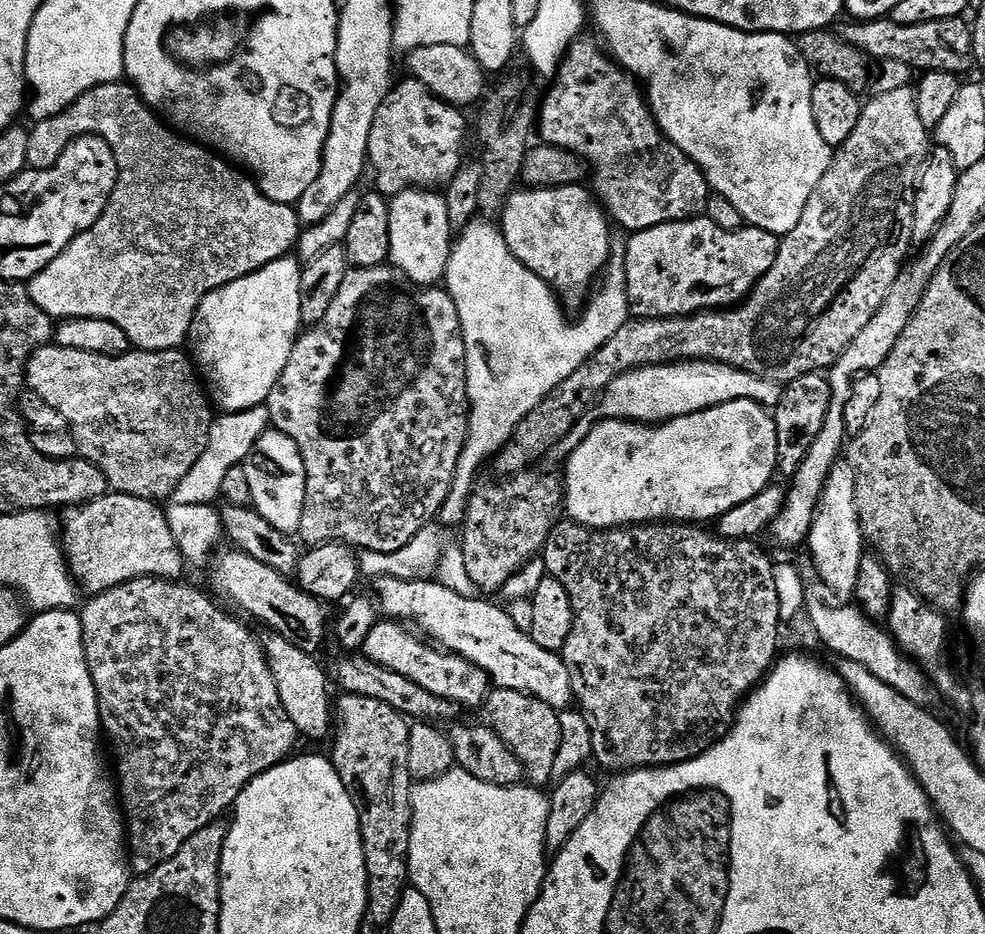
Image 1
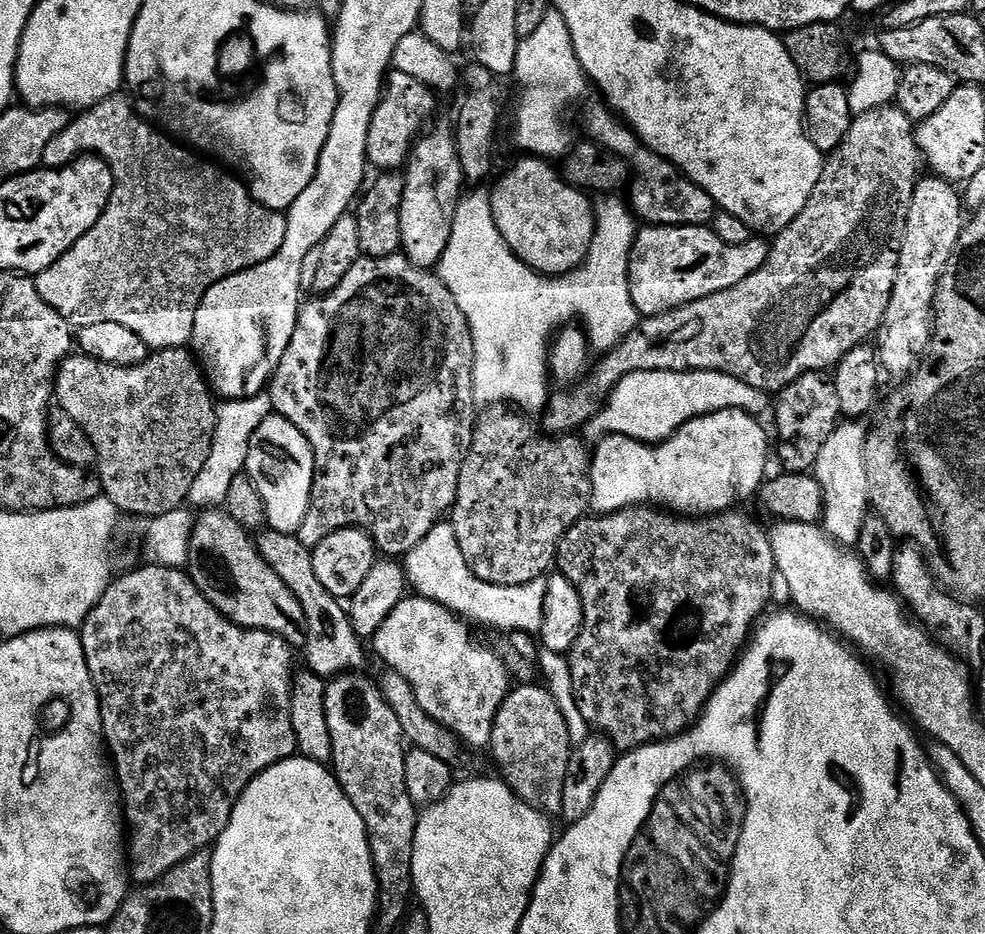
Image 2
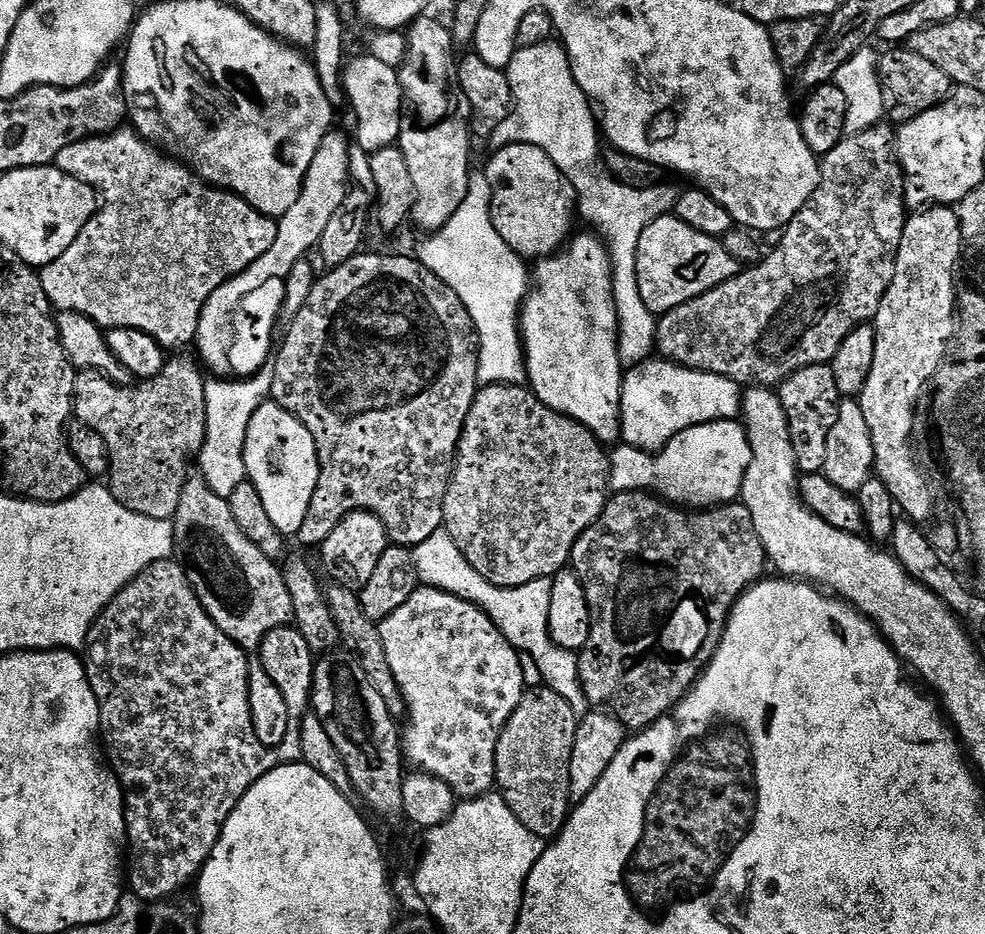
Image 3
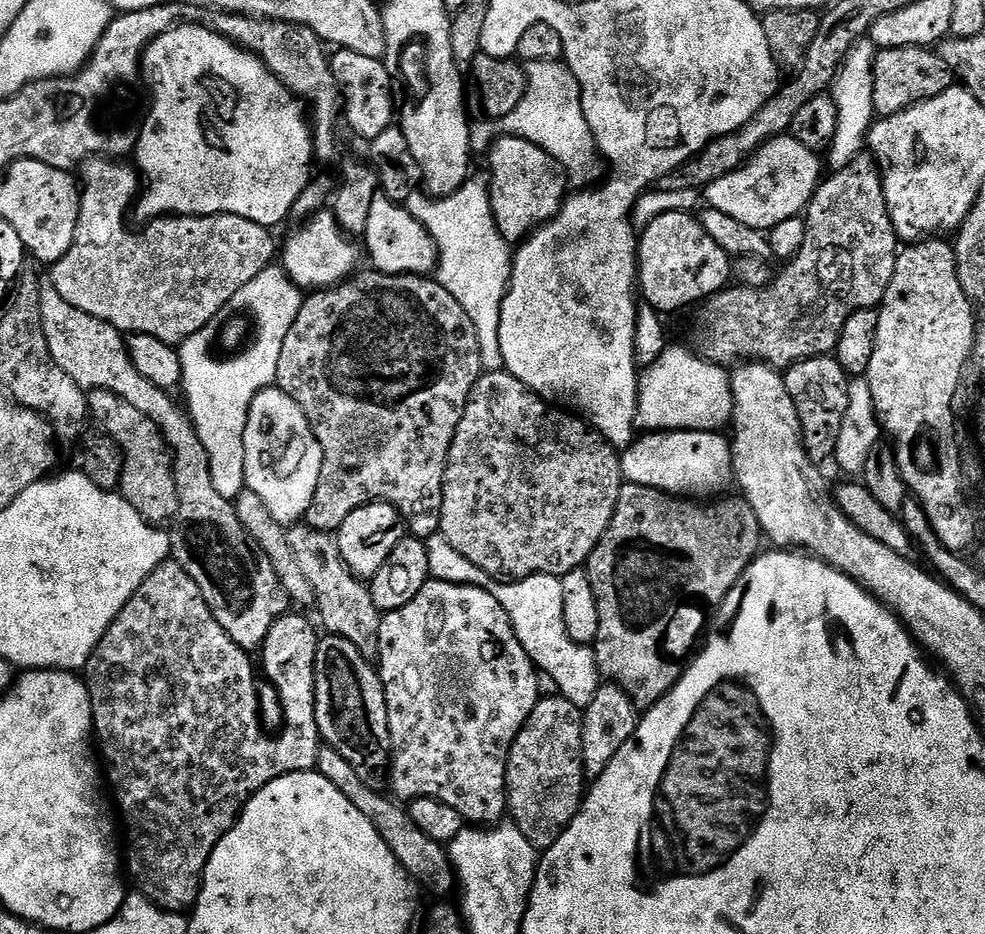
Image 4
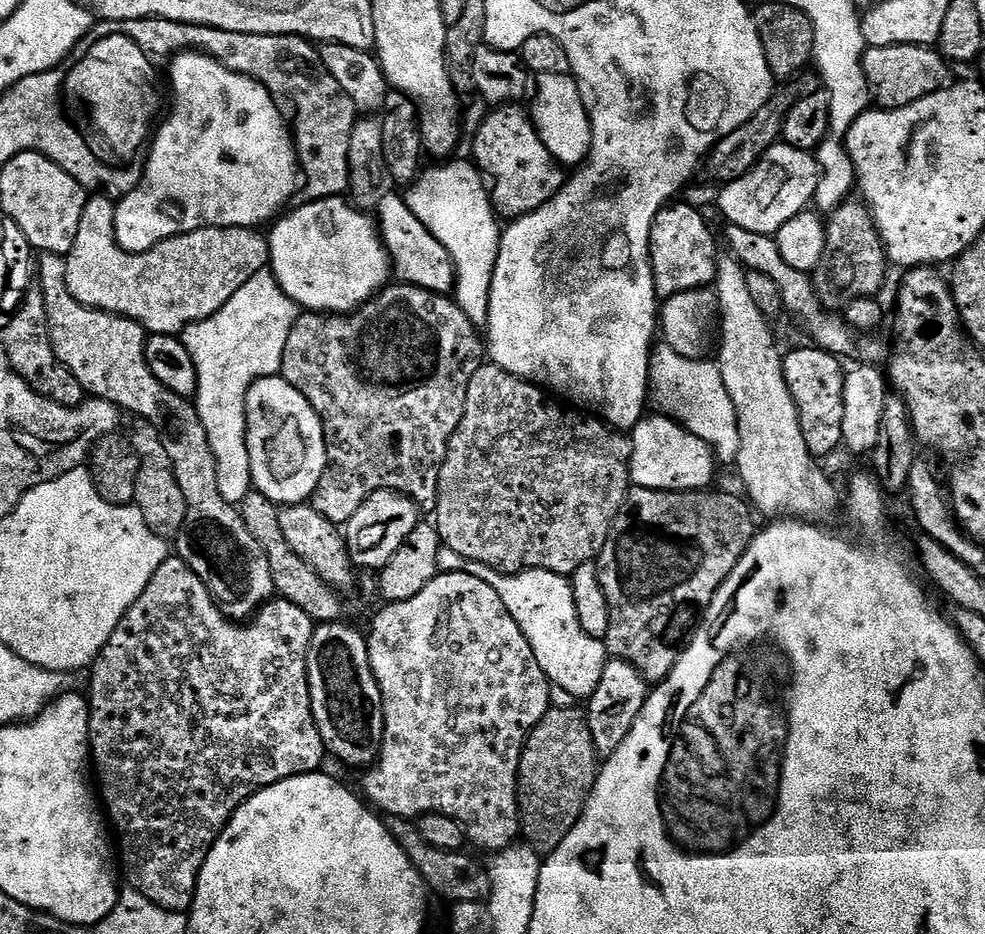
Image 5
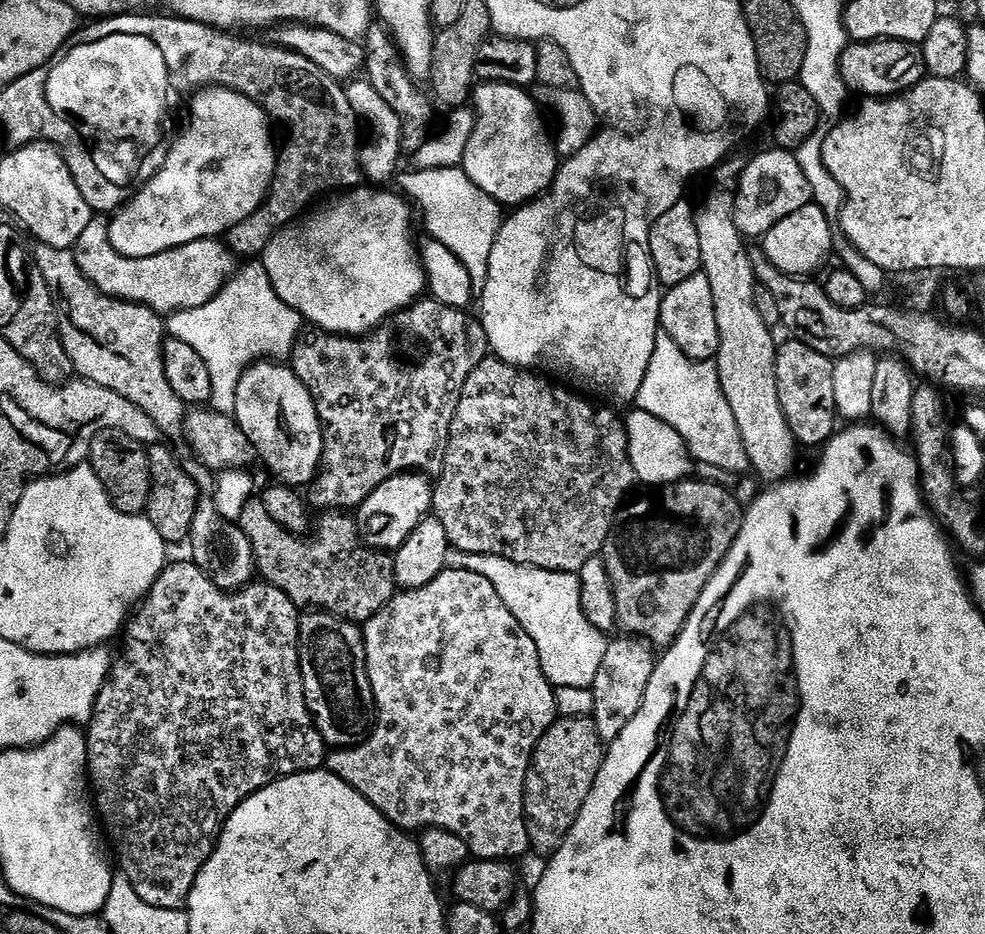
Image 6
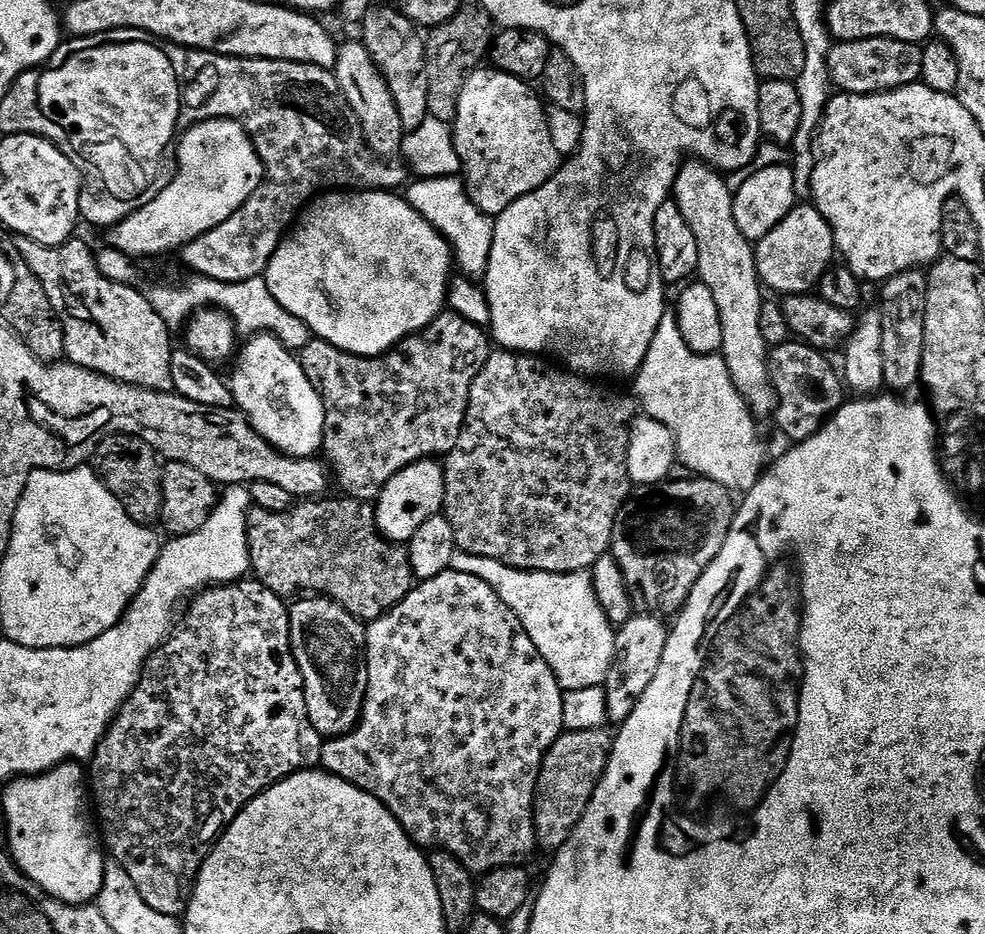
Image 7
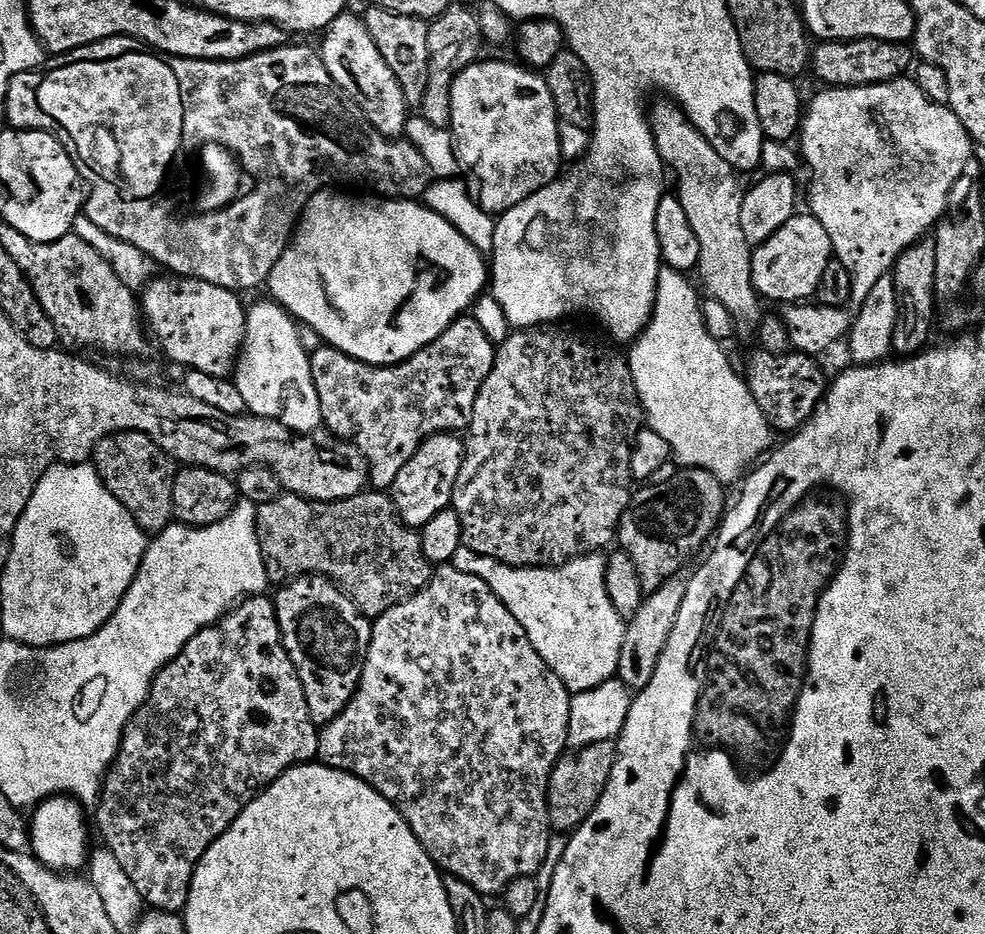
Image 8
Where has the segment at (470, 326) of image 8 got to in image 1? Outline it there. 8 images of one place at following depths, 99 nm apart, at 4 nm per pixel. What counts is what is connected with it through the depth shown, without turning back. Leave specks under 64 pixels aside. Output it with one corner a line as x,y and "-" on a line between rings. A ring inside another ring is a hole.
391,266
349,267
342,286
338,286
334,303
330,310
326,310
326,318
297,336
296,345
286,362
286,370
282,370
274,390
270,390
266,407
272,419
271,427
294,438
294,446
298,446
306,466
306,498
302,506
302,522
298,522
299,543
305,549
320,548
324,544
347,544
349,548
360,552
402,550
402,546
406,546
406,542
410,542
418,530
439,517
442,502
446,502
452,489
462,446
468,440
466,342
462,334
462,322
458,318
458,306
454,306
452,297
443,287
412,284

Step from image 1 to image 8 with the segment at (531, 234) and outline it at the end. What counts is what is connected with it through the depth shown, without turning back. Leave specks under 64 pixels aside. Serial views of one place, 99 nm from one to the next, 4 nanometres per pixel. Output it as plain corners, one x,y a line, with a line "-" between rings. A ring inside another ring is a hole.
486,60
471,64
462,74
458,74
452,87
450,131
459,167
466,177
472,199
482,210
503,214
561,175
562,157
558,138
561,121
556,114
548,81
539,71
525,68
516,62
503,64
500,60

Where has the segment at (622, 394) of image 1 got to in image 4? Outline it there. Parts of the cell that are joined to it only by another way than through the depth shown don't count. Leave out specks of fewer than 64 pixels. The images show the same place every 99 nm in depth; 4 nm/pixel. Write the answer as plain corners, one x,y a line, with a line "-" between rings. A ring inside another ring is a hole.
665,348
651,366
639,373
636,427
641,433
714,432
732,424
734,405
729,373
721,365
711,364
684,348

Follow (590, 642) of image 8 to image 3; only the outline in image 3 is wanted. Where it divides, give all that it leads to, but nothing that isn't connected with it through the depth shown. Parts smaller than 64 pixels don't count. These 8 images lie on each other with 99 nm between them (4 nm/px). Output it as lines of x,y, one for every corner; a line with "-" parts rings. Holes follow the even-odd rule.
443,530
430,534
426,542
412,548
412,564
416,568
416,578
421,585
449,592
458,598
469,600
472,604
477,604
495,622
498,630
502,630
504,637
529,661
532,659
536,663
536,668
544,679
541,681
546,682
547,687
553,688
558,694
562,694
566,702
570,702
577,718
589,711
588,695
580,685
580,662
577,653
562,650
562,646
558,646
550,638
548,619
551,579
535,580
517,588
494,586
486,582
486,578
482,578
482,574
478,574
478,570
470,566
470,562
466,562
454,538
450,538
450,534

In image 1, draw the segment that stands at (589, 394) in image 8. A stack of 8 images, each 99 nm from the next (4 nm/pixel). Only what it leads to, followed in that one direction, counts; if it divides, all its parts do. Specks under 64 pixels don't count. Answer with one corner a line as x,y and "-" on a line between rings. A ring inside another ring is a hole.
540,470
520,472
516,476
509,476
496,482
500,484
481,483
473,491
462,525
464,541
459,541
458,546
464,551
466,574
470,574
470,582
476,587
477,593
503,593
510,578
525,567
528,561
524,560
530,559
531,556
539,557
543,553
546,538
556,529
557,524
561,523
562,513
566,508
561,477
559,475
551,476
548,472
536,471

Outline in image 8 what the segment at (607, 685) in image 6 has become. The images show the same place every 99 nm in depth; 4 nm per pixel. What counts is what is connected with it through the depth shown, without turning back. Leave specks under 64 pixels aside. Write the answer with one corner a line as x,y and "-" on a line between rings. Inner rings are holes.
683,575
673,576
658,590
647,593
642,610
627,621
616,676
633,693
639,694
643,688
650,686
650,678
654,678
654,670
658,670
662,650
666,650
666,642
670,642
674,622
678,622
678,610
682,602
686,602
687,589
688,580

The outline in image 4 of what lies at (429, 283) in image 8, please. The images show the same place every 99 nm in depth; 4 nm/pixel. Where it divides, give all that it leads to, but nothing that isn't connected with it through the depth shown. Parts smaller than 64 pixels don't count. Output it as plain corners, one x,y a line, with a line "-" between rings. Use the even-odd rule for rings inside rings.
321,210
315,216
307,217
304,224
288,241
282,244
282,267
291,280
295,282
301,290
319,290
321,288
332,288
335,284
342,284
357,271
362,252
356,249
357,241
349,233
340,228
340,223
336,221
336,213
332,210

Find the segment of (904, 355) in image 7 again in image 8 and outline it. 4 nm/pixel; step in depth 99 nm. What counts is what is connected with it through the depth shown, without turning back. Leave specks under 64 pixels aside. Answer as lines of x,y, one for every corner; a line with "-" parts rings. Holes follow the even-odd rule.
925,238
912,244
896,259
891,270
894,290
898,300
898,320
894,322
894,340
892,351
897,357
917,356
929,347
932,336
932,319
937,319
938,301
936,299
935,267
938,266
935,239

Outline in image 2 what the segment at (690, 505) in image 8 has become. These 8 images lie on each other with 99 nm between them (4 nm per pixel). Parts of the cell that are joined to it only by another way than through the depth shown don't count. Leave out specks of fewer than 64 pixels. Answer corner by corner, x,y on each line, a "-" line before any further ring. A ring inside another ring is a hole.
633,506
617,512
592,514
580,520
560,539
555,567
563,576
570,578
570,582
574,582
574,590
578,590
584,607
584,621
582,630
578,634
578,642
574,642
574,646
566,654
570,666
570,678
574,682
574,698
578,702
578,710
582,710
582,718
586,718
589,729
607,736
608,741
620,754
633,752
636,748
644,748
658,740
679,736
699,720
704,713
704,707
708,705
708,699
720,682
735,668
738,657
748,647
758,621
769,611
773,603
771,583
776,572
769,529
755,524
750,517
743,516
740,510
689,518
683,514
661,510
656,506

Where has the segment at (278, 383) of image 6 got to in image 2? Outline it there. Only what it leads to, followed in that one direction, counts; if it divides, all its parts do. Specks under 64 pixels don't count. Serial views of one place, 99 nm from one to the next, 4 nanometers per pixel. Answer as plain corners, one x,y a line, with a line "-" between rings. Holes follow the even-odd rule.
273,414
266,417
262,426
258,426
258,430
254,430
254,434
250,438
246,475
252,479
254,486
258,486
258,494
262,494
264,513
268,515
268,528
293,534
299,530
302,526
302,518
306,518
306,510
310,506
310,494
315,473
316,463
310,442
306,442
302,430
298,430
298,426
294,426
294,422

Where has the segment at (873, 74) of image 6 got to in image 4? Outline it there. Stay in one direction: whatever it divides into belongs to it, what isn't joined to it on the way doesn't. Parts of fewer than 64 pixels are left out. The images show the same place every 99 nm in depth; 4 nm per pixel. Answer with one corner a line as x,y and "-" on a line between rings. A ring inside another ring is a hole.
882,48
876,53
874,62
874,110
876,116
893,116
915,104
938,98
954,87
950,66
942,62
939,51
932,48

